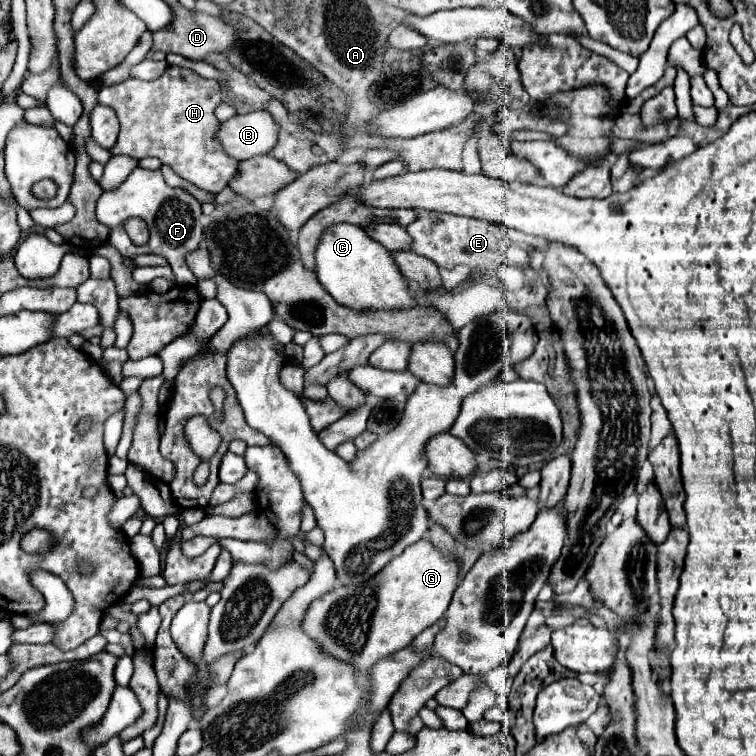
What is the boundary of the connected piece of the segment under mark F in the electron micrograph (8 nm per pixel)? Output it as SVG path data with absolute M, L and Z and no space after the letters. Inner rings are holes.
M135 168L131 176L111 192L103 192L97 202L97 220L111 228L109 244L115 246L125 258L137 254L159 254L165 256L173 268L177 286L189 288L197 284L197 278L185 264L185 254L195 250L201 240L201 204L183 188L171 188L165 184L161 170L143 170ZM129 218L143 218L149 226L151 240L145 246L135 246L123 230L123 222Z

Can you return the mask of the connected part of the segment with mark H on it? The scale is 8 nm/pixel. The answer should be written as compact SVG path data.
M167 66L167 72L151 82L127 78L115 86L105 86L99 90L99 104L115 108L117 114L127 114L111 154L127 154L135 160L155 156L181 178L217 194L233 180L239 168L239 160L227 156L215 136L221 124L215 118L215 108L221 100L223 90L217 80L201 78L181 66Z

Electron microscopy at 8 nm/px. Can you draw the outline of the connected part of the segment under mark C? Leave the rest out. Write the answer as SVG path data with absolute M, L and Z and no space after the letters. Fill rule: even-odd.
M335 224L323 232L315 252L315 274L335 302L347 308L399 310L417 306L417 300L411 296L409 282L401 276L391 252L369 238L361 226Z

